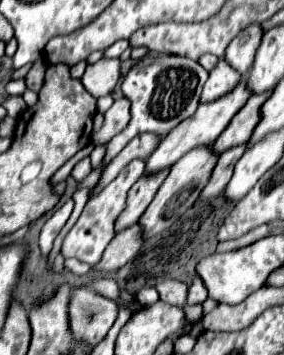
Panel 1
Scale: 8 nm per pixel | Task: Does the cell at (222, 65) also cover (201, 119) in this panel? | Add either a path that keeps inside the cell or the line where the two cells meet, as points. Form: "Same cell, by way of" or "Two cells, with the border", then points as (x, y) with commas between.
Two cells, with the border (200, 102), (213, 102), (215, 99), (220, 99), (221, 97), (223, 97), (223, 95), (229, 94), (229, 91), (232, 91), (241, 82), (242, 76)

